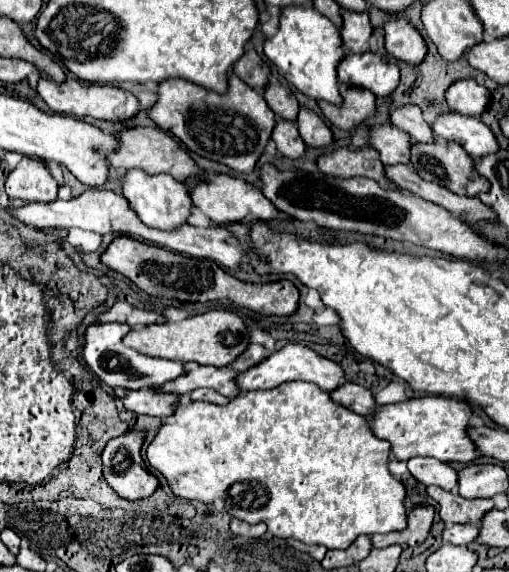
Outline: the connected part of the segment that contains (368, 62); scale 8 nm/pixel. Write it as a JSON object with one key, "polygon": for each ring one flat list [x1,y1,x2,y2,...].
{"polygon":[[374,52,348,54,338,68,338,80,340,84,364,88,378,98,386,98,400,84,400,70,394,60,386,60]]}

